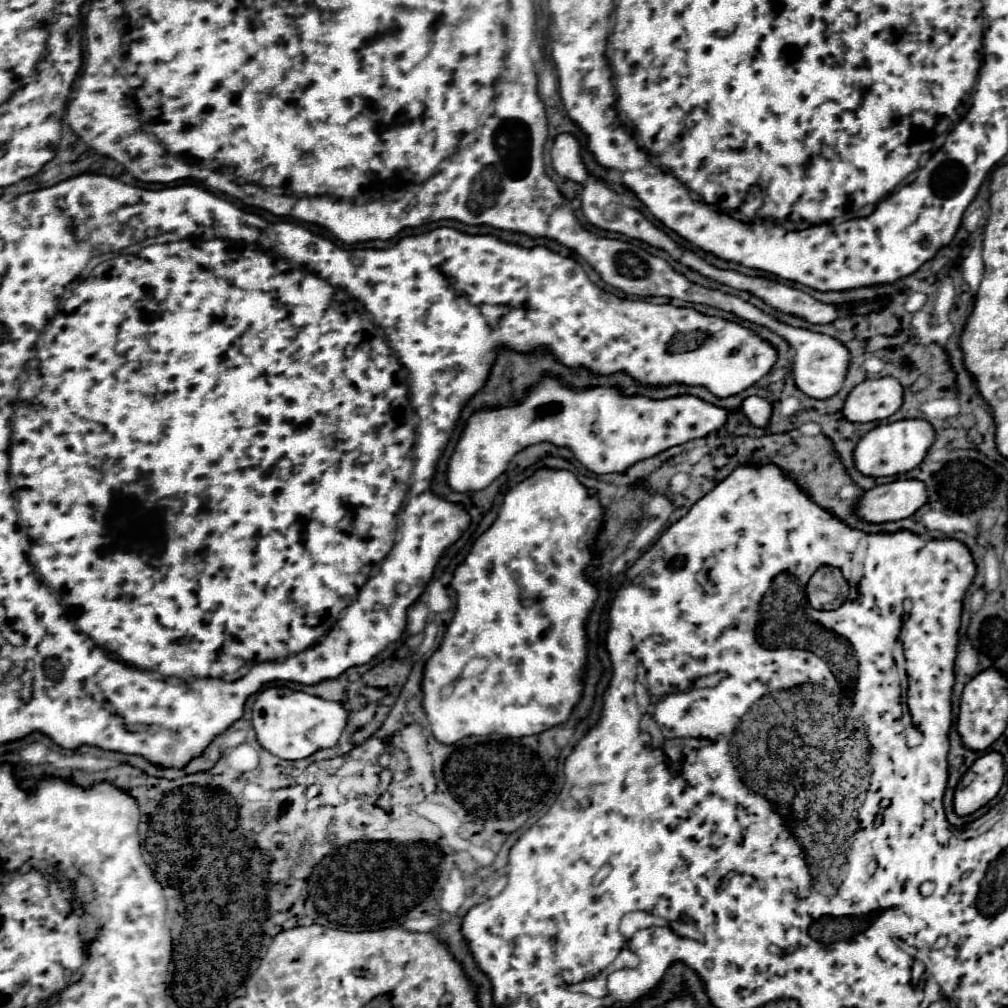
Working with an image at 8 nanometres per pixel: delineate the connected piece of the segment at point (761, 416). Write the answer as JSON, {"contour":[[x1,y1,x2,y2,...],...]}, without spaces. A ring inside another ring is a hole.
{"contour":[[749,395,747,399,743,399,739,411,749,419,753,427,767,427,771,419,771,403,757,395]]}

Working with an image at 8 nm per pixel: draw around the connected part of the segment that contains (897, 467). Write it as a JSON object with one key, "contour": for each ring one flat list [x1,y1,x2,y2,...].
{"contour":[[901,419,887,425,877,425,857,443,855,465,863,475,871,475,871,477,907,473,923,461,933,441,935,441,935,429,925,419]]}

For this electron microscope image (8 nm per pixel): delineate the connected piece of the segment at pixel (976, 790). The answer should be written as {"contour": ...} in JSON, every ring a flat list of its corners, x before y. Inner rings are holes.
{"contour":[[987,751,981,755,971,769,963,775,955,791,955,813,969,815,991,801,1005,779,1003,755,997,751]]}

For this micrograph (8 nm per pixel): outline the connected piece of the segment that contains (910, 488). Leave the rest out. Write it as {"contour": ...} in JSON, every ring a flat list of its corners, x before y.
{"contour":[[897,479,877,485,859,501,859,515,869,523,885,523,911,517,927,503,927,487,919,479]]}

